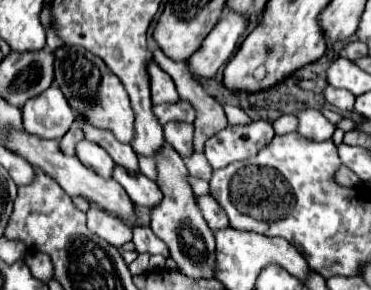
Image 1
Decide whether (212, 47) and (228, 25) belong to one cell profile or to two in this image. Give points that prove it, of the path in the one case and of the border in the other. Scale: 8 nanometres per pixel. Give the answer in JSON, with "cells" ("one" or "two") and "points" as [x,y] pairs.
{"cells":"one","points":[[219,36]]}

